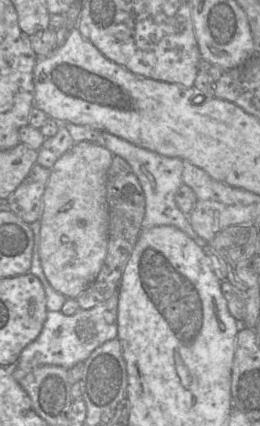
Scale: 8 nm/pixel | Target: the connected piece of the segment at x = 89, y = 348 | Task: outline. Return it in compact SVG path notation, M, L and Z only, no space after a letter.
M119 292L114 293L104 303L91 309L79 309L74 315L66 316L61 311L48 311L39 336L21 352L16 366L32 369L42 365L62 366L66 369L84 362L103 343L118 335Z

